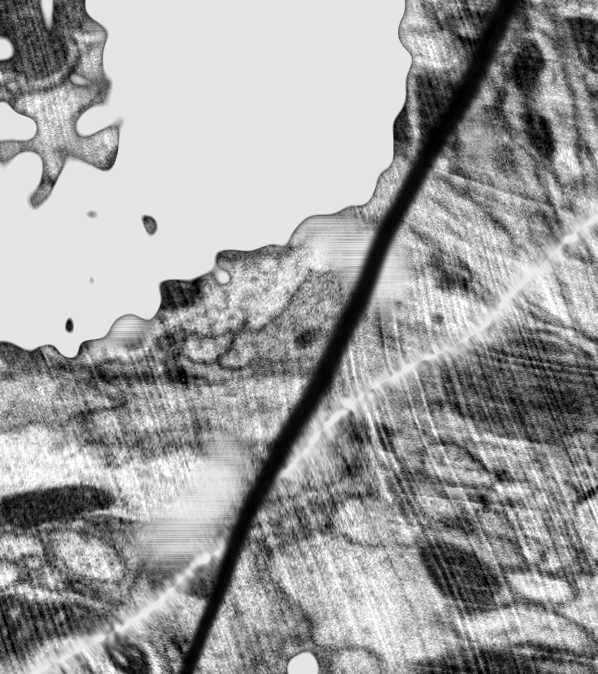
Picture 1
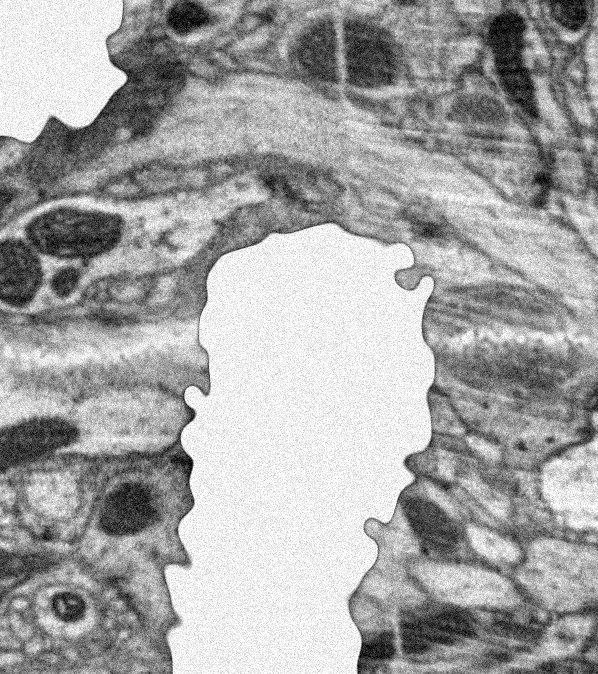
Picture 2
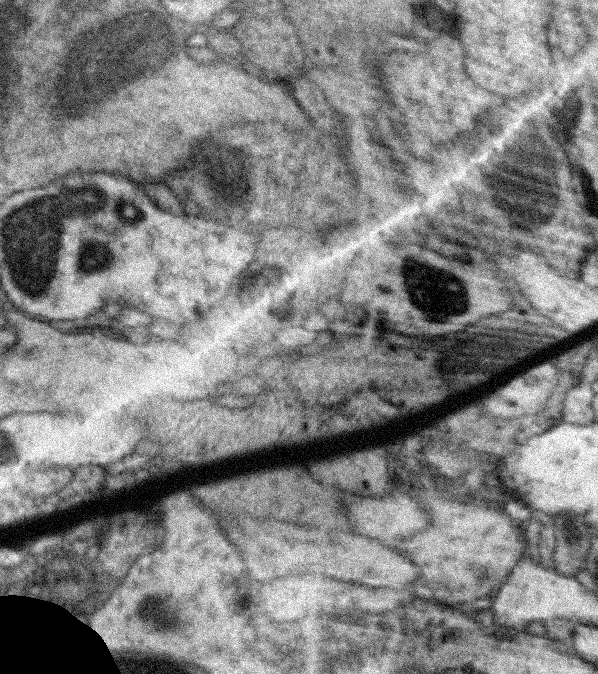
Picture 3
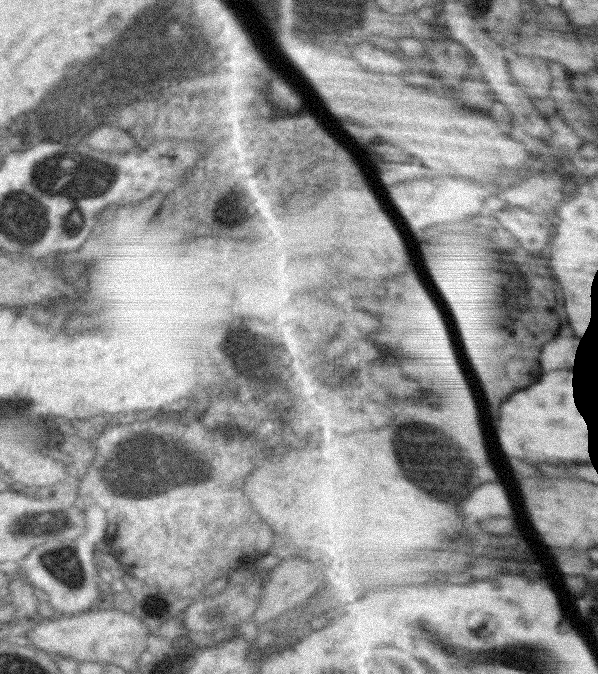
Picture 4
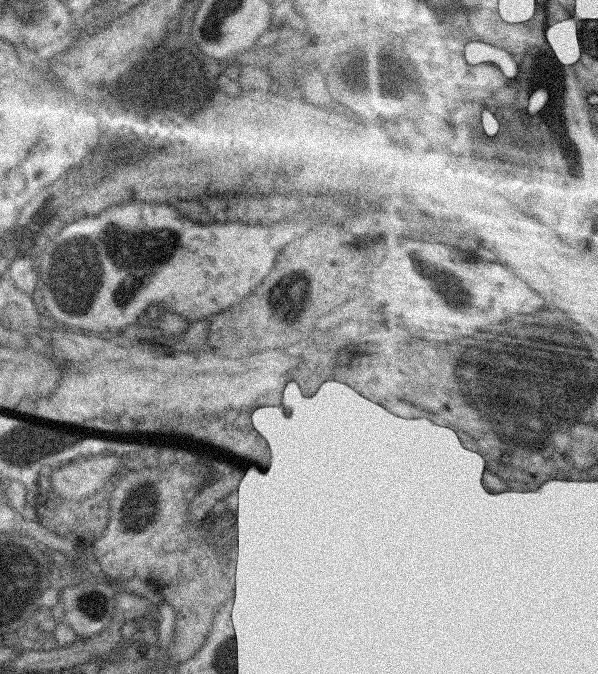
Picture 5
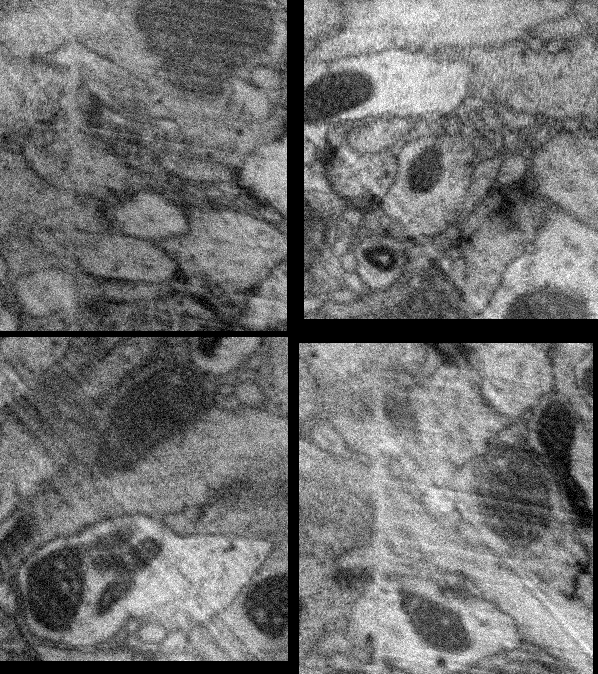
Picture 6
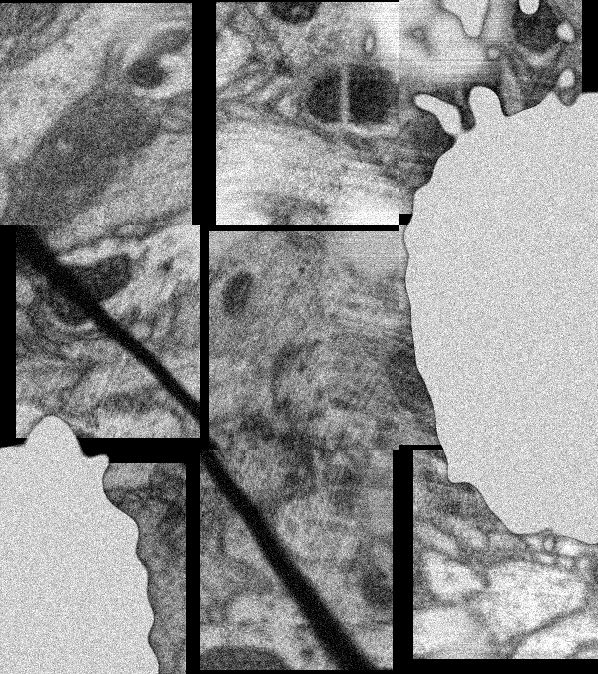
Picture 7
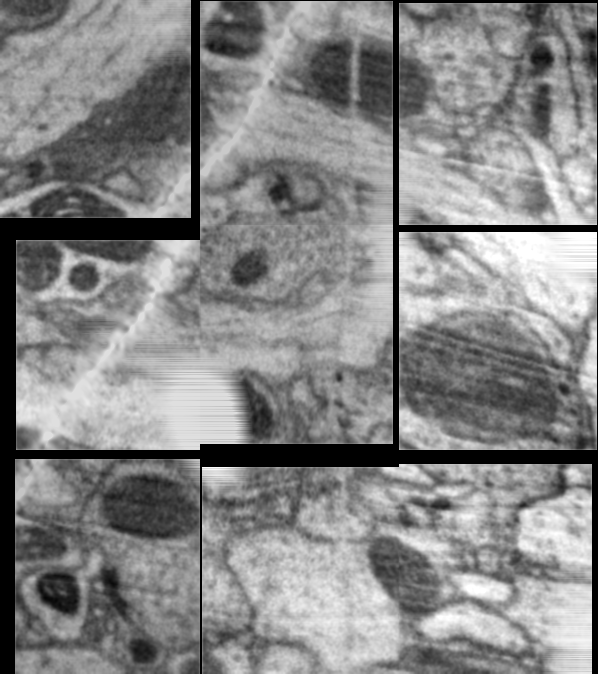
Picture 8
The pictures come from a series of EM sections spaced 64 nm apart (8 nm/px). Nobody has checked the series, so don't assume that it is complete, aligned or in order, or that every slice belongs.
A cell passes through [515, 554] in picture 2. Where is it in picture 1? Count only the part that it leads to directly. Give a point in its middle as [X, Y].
[535, 586]

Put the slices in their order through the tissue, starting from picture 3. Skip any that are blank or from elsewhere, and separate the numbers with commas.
3, 6, 5, 7, 2, 1, 8, 4

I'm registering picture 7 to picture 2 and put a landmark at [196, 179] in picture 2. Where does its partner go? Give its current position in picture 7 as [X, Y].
[174, 224]

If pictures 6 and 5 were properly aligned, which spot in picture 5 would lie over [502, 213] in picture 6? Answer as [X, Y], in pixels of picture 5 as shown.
[213, 553]

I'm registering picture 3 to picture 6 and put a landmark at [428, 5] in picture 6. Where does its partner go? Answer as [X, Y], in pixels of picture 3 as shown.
[90, 364]

